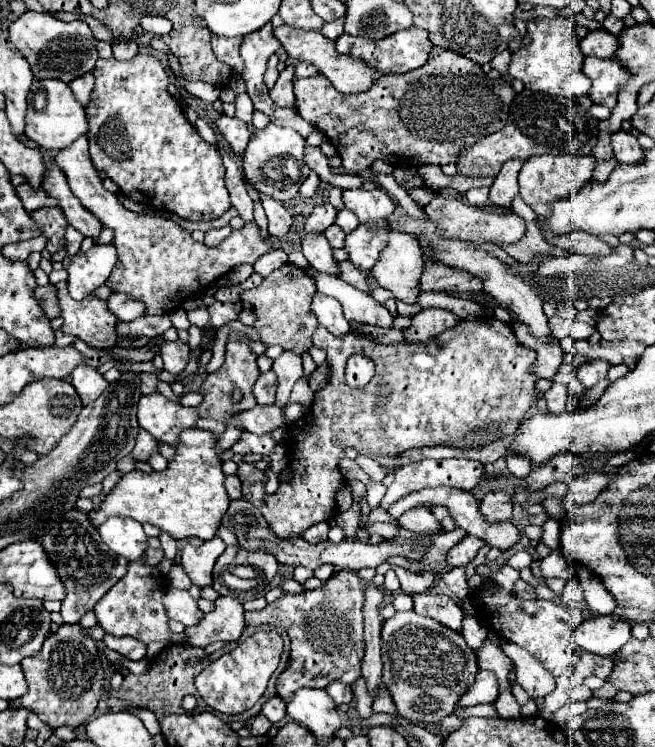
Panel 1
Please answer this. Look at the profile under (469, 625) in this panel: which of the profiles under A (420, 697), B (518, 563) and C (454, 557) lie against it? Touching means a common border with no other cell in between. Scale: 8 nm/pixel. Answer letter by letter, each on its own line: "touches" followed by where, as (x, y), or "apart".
A: touches (467, 643)
B: apart
C: apart

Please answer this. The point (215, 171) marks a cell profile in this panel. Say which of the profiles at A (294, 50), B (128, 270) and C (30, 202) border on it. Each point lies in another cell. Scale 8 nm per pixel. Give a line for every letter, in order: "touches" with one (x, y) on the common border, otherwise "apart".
A: apart
B: touches (89, 154)
C: apart

